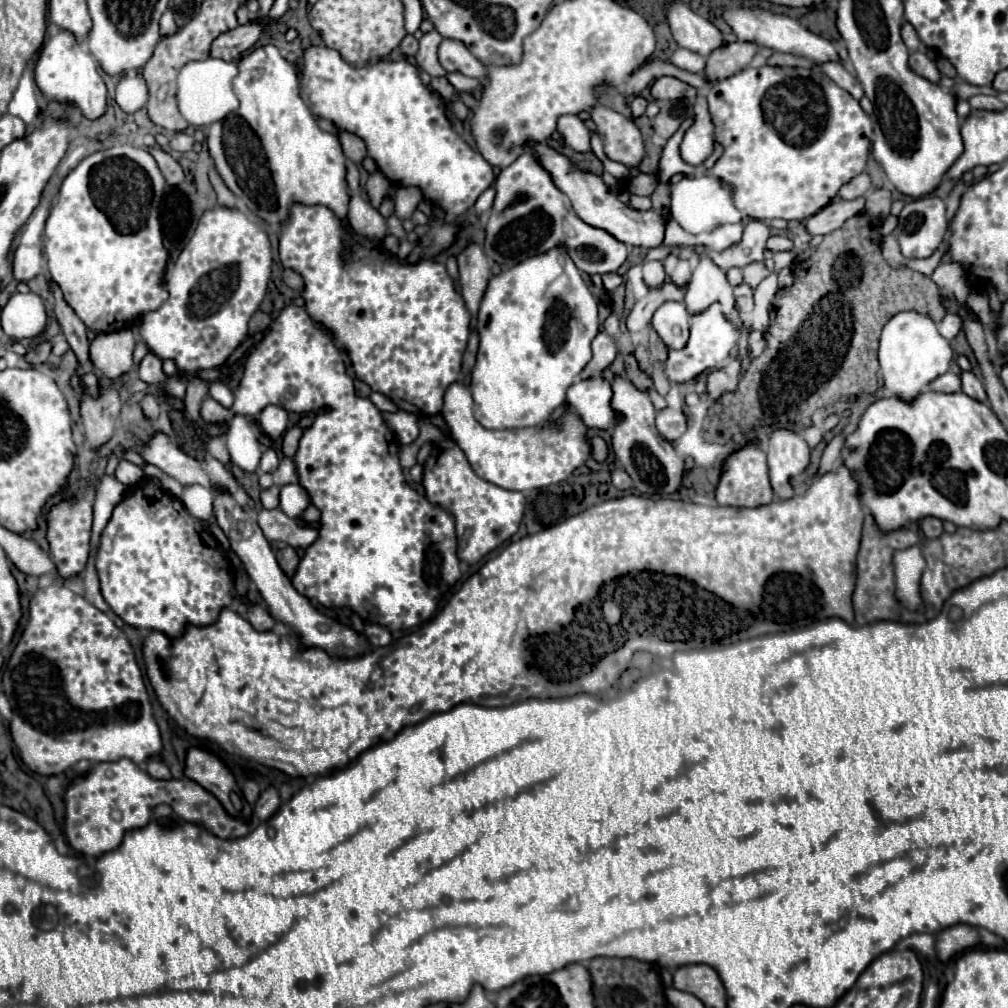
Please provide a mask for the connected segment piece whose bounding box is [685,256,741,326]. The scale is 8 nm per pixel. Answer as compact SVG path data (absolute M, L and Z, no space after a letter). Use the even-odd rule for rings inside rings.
M701 256L685 292L687 310L699 312L707 308L707 304L721 302L723 310L727 312L727 318L735 320L735 324L741 326L739 312L733 308L733 300L735 296L733 296L733 288L729 286L727 272L719 268L709 256Z

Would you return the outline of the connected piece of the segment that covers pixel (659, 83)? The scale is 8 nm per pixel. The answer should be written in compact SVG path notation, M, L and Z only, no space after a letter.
M663 76L663 78L655 80L651 94L655 100L675 100L675 98L683 98L685 94L687 94L687 98L691 98L691 96L695 96L695 88L677 78Z

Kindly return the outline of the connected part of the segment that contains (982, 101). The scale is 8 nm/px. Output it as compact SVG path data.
M983 94L971 96L969 104L971 104L973 110L975 108L1005 108L1005 104L997 96L983 96Z

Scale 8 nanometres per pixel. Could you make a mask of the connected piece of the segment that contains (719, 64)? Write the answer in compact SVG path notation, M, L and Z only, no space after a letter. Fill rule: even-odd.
M729 42L713 50L707 58L705 74L709 80L719 80L737 74L747 68L751 58L757 54L759 46L755 42Z

